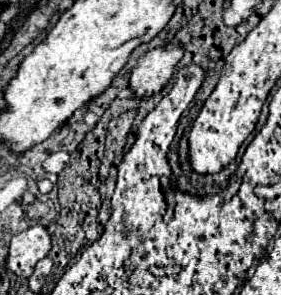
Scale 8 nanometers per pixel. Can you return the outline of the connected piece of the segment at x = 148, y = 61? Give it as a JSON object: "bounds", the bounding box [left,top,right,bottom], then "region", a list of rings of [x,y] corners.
{"bounds":[129,43,185,99],"region":[[[169,43],[147,51],[131,71],[129,87],[133,89],[135,97],[147,99],[153,93],[159,93],[173,77],[173,71],[183,59],[183,53],[185,51],[181,43]]]}

